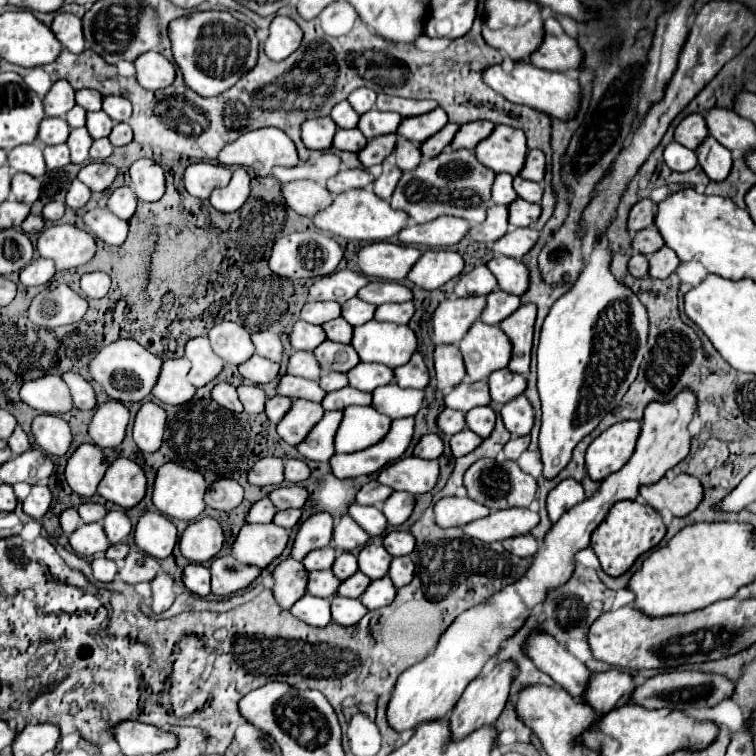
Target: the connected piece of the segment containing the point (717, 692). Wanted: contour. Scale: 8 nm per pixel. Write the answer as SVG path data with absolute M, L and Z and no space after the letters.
M670 671L670 673L662 673L656 675L652 679L648 679L646 683L638 685L632 697L632 703L642 705L646 709L660 709L660 707L668 707L668 709L700 709L700 707L714 707L720 701L732 697L734 693L734 683L718 673L704 673L700 671Z

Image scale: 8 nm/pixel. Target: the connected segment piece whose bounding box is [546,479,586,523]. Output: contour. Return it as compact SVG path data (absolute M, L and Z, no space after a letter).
M564 479L558 483L558 487L554 487L548 495L548 515L550 521L556 523L568 509L572 509L574 505L578 505L580 501L584 501L584 489L580 485L580 481L576 479Z

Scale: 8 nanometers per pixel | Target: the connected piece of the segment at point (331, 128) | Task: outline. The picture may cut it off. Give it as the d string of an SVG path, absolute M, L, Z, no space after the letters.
M330 117L312 119L302 127L302 141L310 149L330 149L336 131L338 127Z

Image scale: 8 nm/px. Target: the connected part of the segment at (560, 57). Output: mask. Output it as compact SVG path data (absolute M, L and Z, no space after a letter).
M554 17L544 21L544 29L546 29L544 43L540 45L540 51L532 55L532 63L538 69L558 71L558 73L580 69L584 61L584 51L580 49L578 41L566 35L562 25Z

